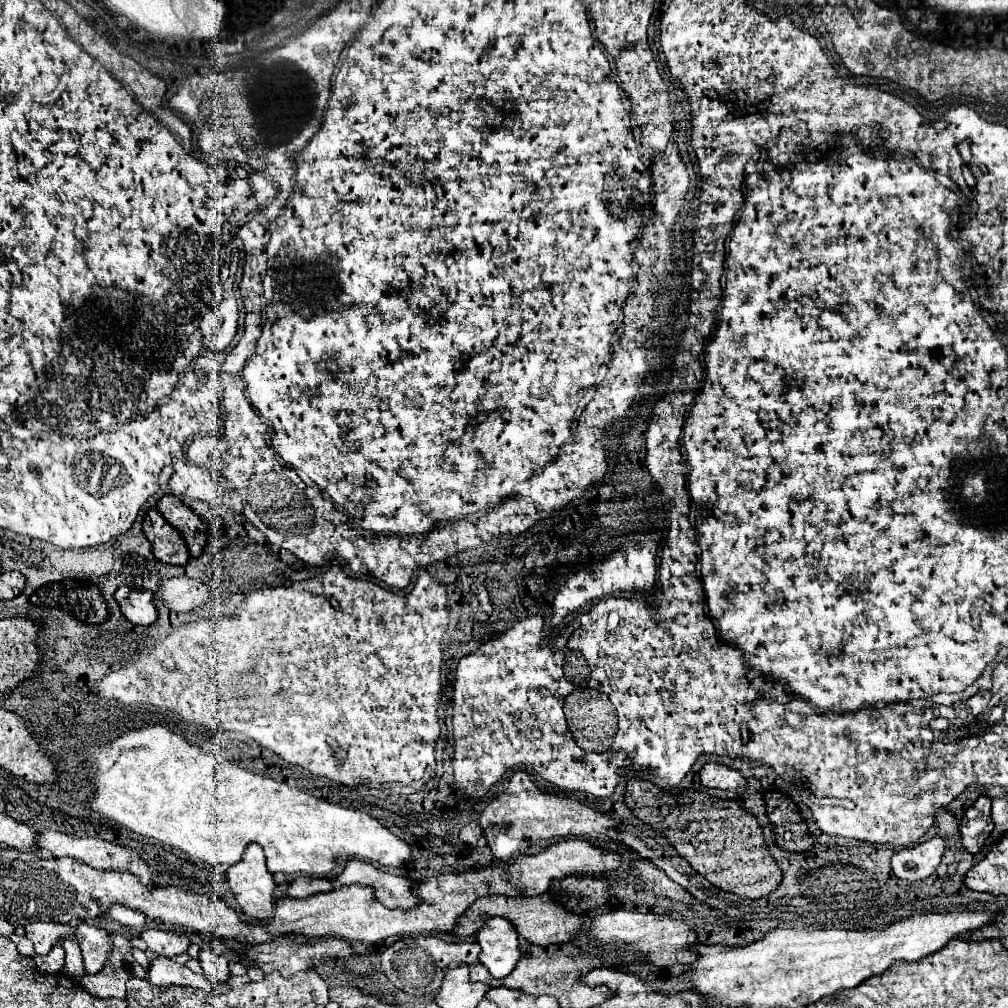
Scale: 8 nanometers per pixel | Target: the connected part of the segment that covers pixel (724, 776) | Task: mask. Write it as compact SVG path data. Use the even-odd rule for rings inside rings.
M705 764L699 772L699 778L701 778L701 784L707 786L707 788L719 788L719 790L731 790L731 792L743 792L747 782L745 778L741 776L741 772L737 770L731 770L727 766L721 766L721 764Z

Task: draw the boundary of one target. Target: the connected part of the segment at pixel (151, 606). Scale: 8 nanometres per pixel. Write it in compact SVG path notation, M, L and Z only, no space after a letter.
M121 586L115 590L113 598L117 600L123 616L131 624L149 626L157 620L157 608L155 608L155 594L153 592L133 588L133 586Z

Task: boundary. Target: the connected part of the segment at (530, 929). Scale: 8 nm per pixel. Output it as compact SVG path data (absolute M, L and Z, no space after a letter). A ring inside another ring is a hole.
M541 894L535 898L527 898L527 896L517 896L517 898L507 898L507 896L485 896L473 902L473 906L457 920L457 926L453 930L455 936L471 936L479 930L479 926L483 926L483 922L487 918L493 916L501 916L507 918L515 930L529 940L531 944L537 946L549 946L549 944L567 944L575 938L579 926L583 924L583 918L571 912L565 912L563 906L559 906L557 902L551 902L549 894Z

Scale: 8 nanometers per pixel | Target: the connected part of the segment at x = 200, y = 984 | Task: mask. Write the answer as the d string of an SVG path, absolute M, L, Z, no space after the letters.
M157 956L151 962L151 968L147 972L147 980L153 986L161 986L161 988L169 988L169 986L189 986L189 988L203 988L209 992L219 992L223 986L211 986L207 982L207 978L193 974L185 964L177 964L165 956Z

